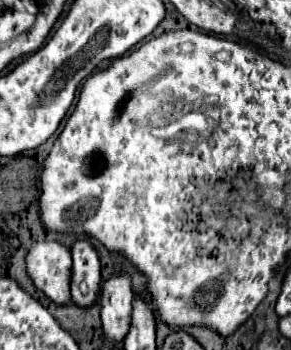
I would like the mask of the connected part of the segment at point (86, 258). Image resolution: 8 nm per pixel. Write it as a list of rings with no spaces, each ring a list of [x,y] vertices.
[[[75,241],[71,245],[71,297],[77,305],[89,307],[97,301],[101,287],[101,263],[95,247],[89,241]]]

